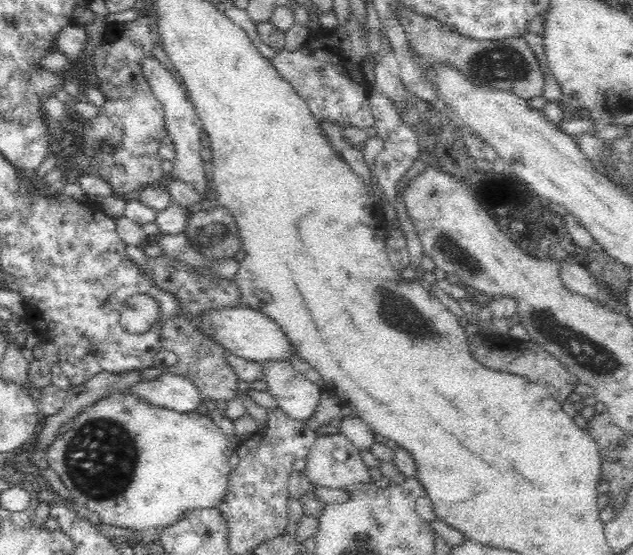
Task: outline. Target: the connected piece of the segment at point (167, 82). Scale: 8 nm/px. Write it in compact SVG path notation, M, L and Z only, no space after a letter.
M147 56L139 64L143 77L152 89L152 94L160 101L164 109L164 121L166 121L167 136L175 144L175 157L171 176L174 179L188 183L196 189L198 195L206 192L206 176L204 175L204 160L201 157L201 136L203 135L203 123L195 112L192 101L187 94L187 88L180 80L176 79L160 60L154 56Z

